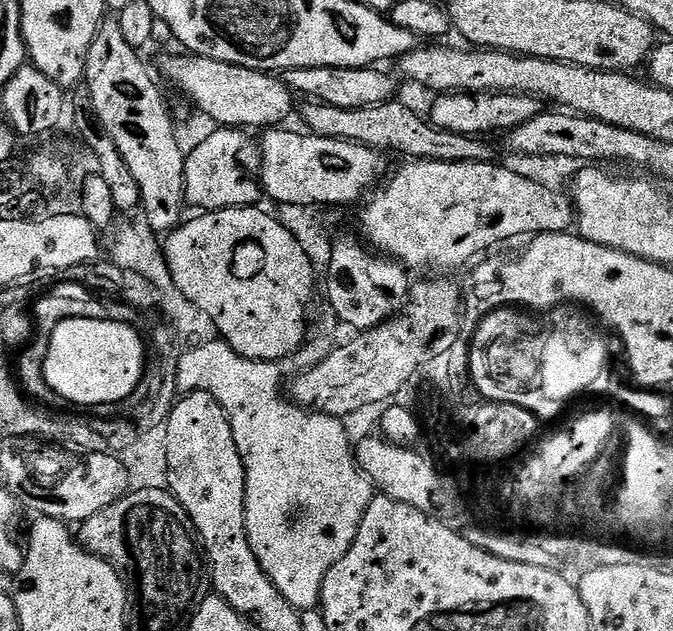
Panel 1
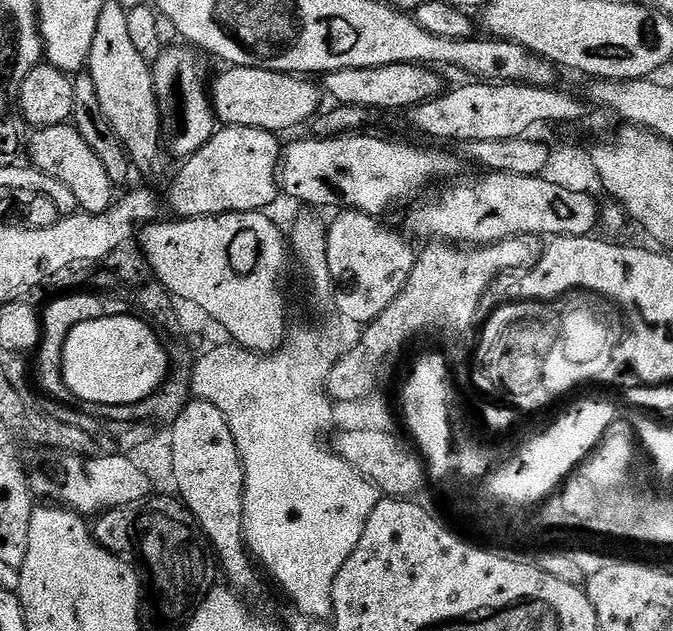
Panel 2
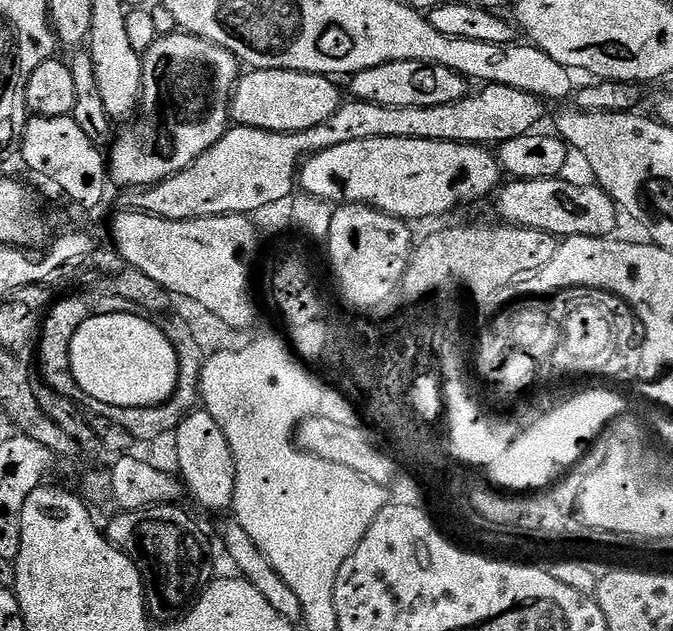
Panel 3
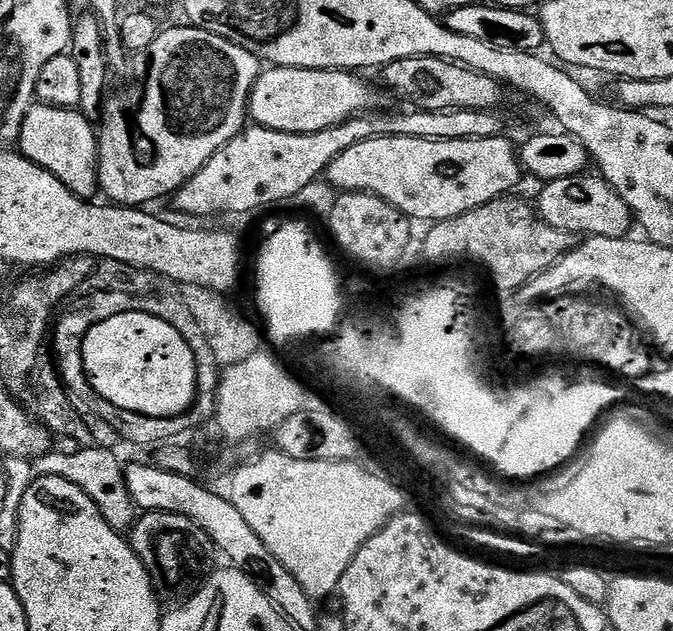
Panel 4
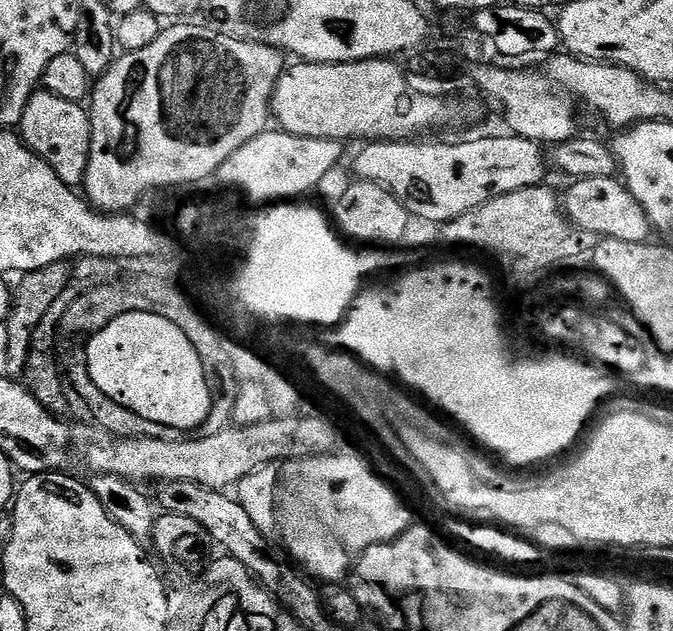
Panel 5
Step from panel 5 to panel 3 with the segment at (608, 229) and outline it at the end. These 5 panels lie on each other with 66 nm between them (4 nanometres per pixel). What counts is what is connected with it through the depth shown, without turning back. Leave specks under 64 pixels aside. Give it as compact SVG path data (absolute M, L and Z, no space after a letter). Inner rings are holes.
M565 178L551 180L517 180L505 183L495 197L499 219L522 228L551 232L557 238L570 236L611 237L616 228L616 203L595 183L571 184Z

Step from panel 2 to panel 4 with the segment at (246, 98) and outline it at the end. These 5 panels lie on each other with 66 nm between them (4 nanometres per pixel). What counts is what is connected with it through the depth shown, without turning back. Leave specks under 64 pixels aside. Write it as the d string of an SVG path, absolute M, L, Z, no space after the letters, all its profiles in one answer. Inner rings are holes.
M269 67L261 71L258 82L248 100L248 111L251 119L261 128L278 130L279 132L317 132L330 126L338 126L351 116L358 116L373 107L376 92L363 80L363 75L352 70L338 68L278 68Z

